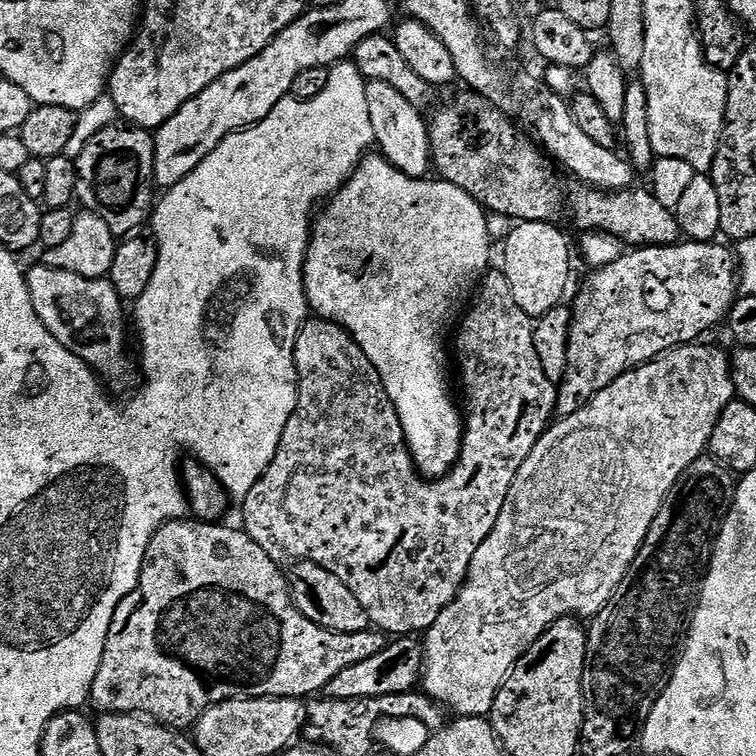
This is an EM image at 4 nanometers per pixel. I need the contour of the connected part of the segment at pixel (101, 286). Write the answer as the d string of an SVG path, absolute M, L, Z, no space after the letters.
M43 262L26 272L28 289L34 310L38 318L42 318L42 326L66 346L78 358L92 365L105 381L124 380L134 368L134 360L128 357L124 343L128 340L130 324L124 321L125 301L114 290L112 281L105 278L82 278L78 274L70 274L66 270L58 270L46 266Z

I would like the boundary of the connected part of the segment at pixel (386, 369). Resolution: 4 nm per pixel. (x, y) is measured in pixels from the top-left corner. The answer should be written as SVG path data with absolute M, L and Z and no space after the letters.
M379 154L365 155L360 165L356 167L354 175L343 184L339 192L332 193L323 208L324 212L315 213L312 234L308 237L308 253L304 259L304 289L309 309L321 320L333 320L335 324L341 324L355 338L362 354L366 354L366 358L370 358L370 366L374 366L374 370L378 370L378 374L382 378L382 386L386 386L386 390L390 394L390 402L394 402L394 410L398 410L398 418L402 422L404 437L408 448L412 451L412 461L416 463L416 469L425 478L440 478L436 476L444 476L452 467L454 469L457 467L466 431L465 417L462 412L460 416L459 406L452 401L452 388L448 385L450 352L449 349L448 352L444 349L443 336L444 332L453 331L454 325L461 319L465 309L469 307L484 275L490 271L491 264L488 263L492 260L494 237L488 229L489 213L475 198L466 194L466 190L458 190L458 186L454 186L449 180L408 176L404 172L399 172L385 156Z

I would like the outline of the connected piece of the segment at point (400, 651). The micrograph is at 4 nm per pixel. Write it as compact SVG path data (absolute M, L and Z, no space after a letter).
M396 638L385 643L374 658L366 658L354 666L346 666L323 690L329 700L361 700L362 698L382 698L413 691L421 683L424 675L424 645L416 638Z

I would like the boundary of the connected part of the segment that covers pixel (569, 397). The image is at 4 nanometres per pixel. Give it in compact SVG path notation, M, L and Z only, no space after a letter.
M677 242L664 247L637 247L635 250L625 251L619 258L610 262L610 266L597 268L591 273L592 277L584 284L584 289L580 292L576 304L572 308L572 325L570 326L570 342L568 343L568 361L566 362L566 374L558 385L556 393L556 416L569 416L594 398L610 382L614 382L624 372L629 372L632 368L639 368L642 364L649 364L664 352L669 352L672 348L679 348L682 344L690 344L699 341L716 323L723 321L727 317L728 311L738 299L738 256L735 251L727 248L727 243L713 242L711 244L697 244L695 242Z

